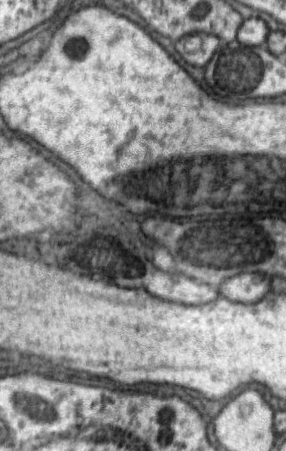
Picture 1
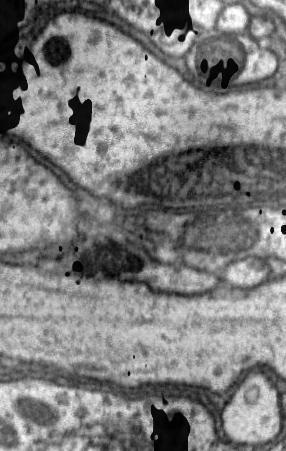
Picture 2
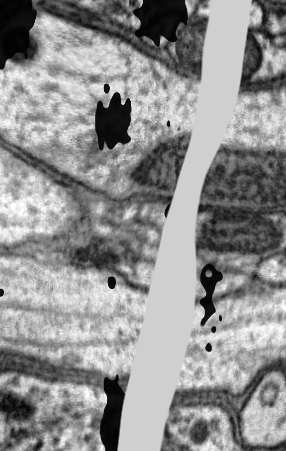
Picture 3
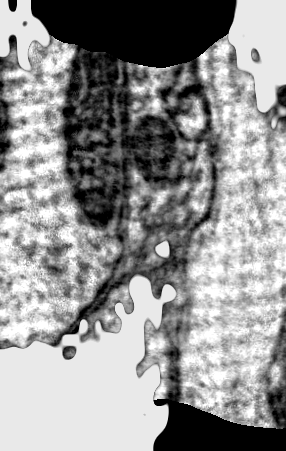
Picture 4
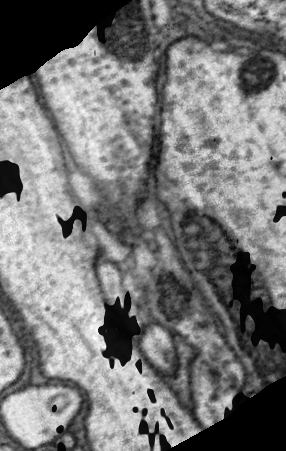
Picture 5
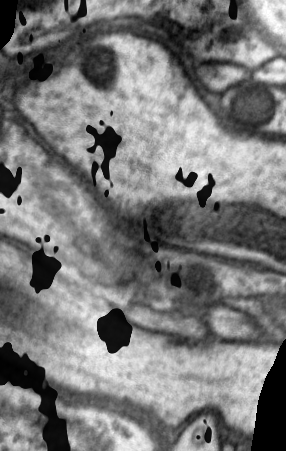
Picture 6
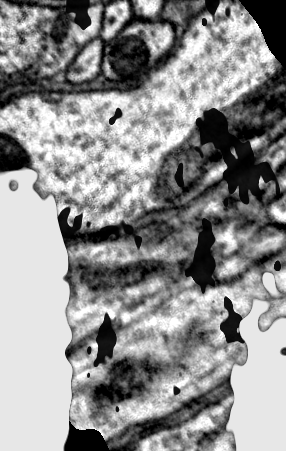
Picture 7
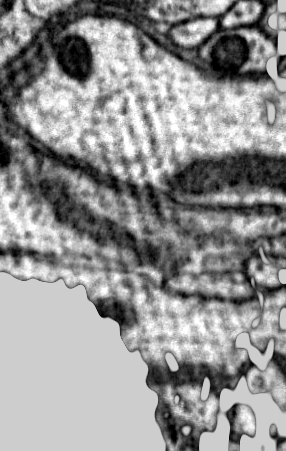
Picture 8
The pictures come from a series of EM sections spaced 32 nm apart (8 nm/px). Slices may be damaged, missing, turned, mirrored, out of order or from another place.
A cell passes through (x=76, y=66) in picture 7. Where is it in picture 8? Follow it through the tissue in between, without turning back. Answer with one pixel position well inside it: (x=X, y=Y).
(x=193, y=34)

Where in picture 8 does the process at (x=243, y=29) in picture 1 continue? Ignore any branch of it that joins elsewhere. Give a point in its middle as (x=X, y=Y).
(x=249, y=11)

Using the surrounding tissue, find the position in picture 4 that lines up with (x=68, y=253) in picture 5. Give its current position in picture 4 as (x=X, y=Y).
(x=222, y=239)

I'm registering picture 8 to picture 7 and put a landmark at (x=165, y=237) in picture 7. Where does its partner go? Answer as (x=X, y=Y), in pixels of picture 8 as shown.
(x=148, y=219)

